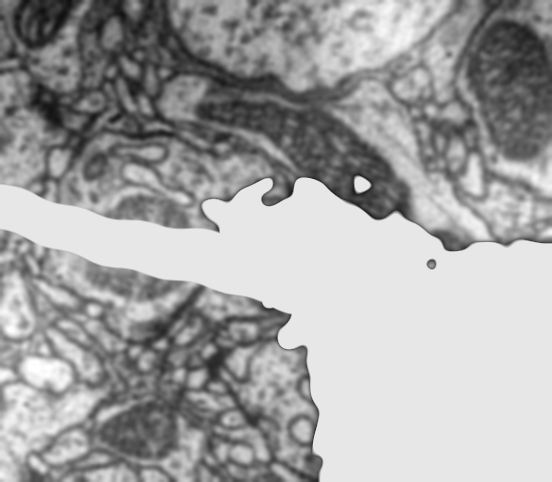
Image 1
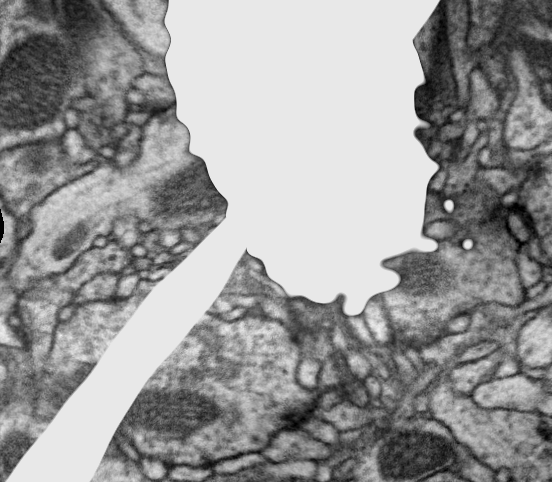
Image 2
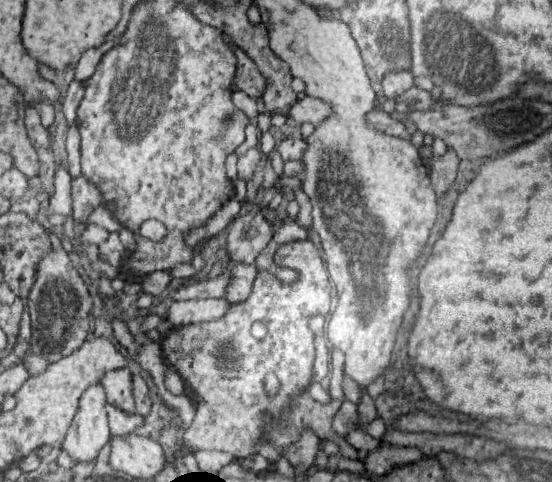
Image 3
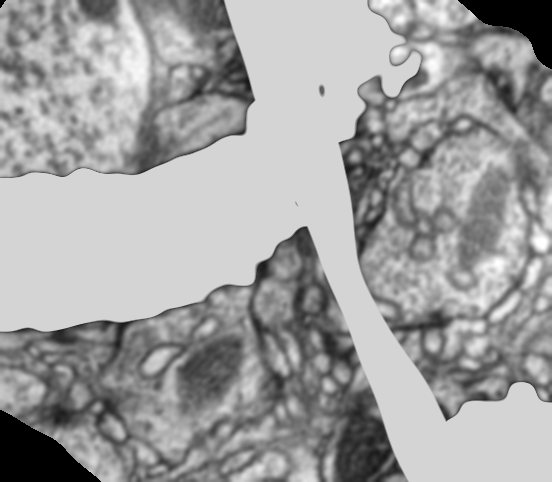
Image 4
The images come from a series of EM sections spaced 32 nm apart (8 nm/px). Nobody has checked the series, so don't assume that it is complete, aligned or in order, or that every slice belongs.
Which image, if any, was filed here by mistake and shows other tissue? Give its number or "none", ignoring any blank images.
none

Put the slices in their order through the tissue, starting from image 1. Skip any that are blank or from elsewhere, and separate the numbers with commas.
1, 4, 2, 3

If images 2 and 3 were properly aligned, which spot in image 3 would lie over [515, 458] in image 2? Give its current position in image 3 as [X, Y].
[20, 418]

